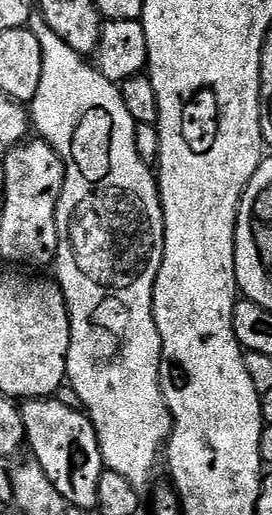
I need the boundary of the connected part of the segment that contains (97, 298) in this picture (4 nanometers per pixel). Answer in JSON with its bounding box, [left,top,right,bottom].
[28,16,174,490]

